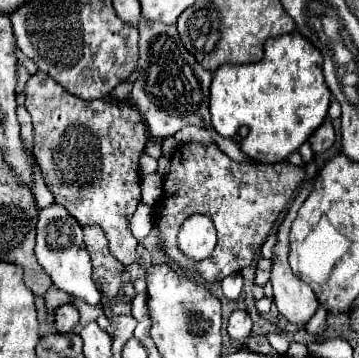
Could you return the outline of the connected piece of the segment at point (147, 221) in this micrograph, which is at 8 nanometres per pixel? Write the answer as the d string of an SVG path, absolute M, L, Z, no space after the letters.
M140 203L130 219L130 231L140 241L152 231L152 227L154 227L154 209L150 205Z

